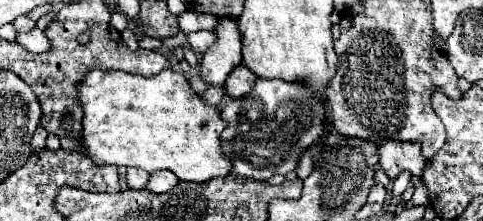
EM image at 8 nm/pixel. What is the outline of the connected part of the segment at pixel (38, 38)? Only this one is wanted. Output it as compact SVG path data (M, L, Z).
M33 28L33 32L19 34L19 36L17 36L17 42L19 42L21 46L25 46L29 52L35 52L35 54L41 54L41 52L51 50L51 42L47 40L45 32L39 30L39 28Z

